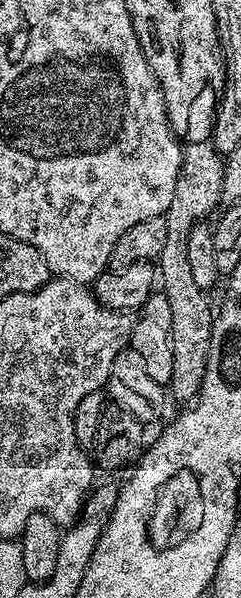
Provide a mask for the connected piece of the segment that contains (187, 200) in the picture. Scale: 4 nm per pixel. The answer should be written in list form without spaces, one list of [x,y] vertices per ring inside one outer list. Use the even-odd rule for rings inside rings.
[[[206,140],[203,141],[183,145],[183,162],[177,175],[177,187],[173,191],[173,203],[169,203],[165,214],[165,248],[157,258],[157,281],[165,299],[169,299],[173,314],[173,375],[169,393],[174,400],[176,397],[182,403],[194,401],[199,394],[215,322],[213,305],[211,309],[207,302],[208,294],[197,287],[189,267],[189,231],[193,231],[195,225],[220,208],[223,196],[224,154]]]

